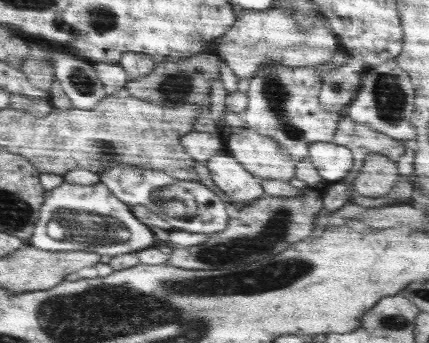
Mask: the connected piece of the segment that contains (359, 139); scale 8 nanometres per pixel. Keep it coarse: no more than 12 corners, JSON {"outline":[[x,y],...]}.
{"outline":[[344,114],[334,143],[354,153],[354,170],[342,180],[353,189],[372,154],[397,163],[400,140],[373,131]]}

